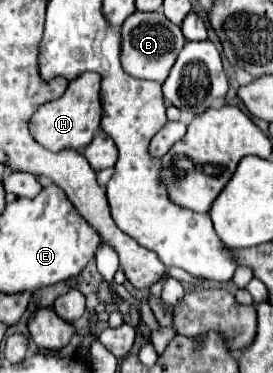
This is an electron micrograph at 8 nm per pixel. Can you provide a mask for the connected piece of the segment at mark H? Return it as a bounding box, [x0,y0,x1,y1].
[32,71,100,151]

